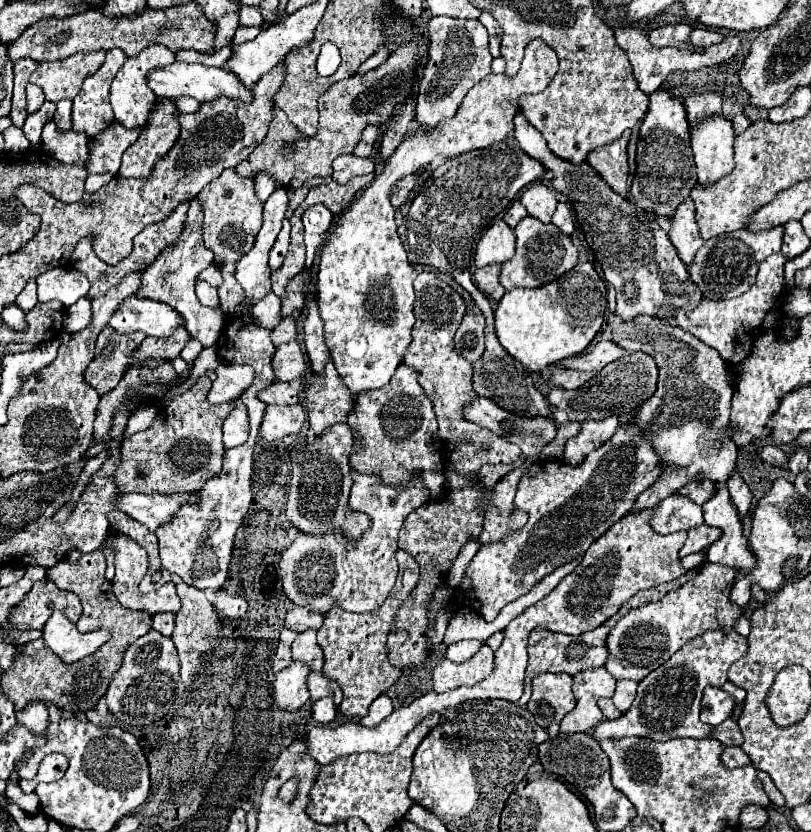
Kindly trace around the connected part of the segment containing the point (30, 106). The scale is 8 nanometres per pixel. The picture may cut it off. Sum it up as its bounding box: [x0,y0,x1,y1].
[27,83,45,113]

